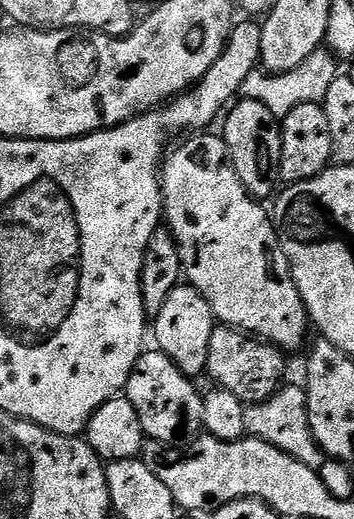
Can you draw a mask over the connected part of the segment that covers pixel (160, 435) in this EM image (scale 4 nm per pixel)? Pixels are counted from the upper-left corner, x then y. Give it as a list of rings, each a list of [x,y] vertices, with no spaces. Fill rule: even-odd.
[[[145,351],[136,361],[128,380],[126,396],[138,411],[138,423],[149,441],[160,441],[163,445],[174,445],[191,439],[204,427],[204,398],[196,390],[197,382],[187,377],[165,353]]]

